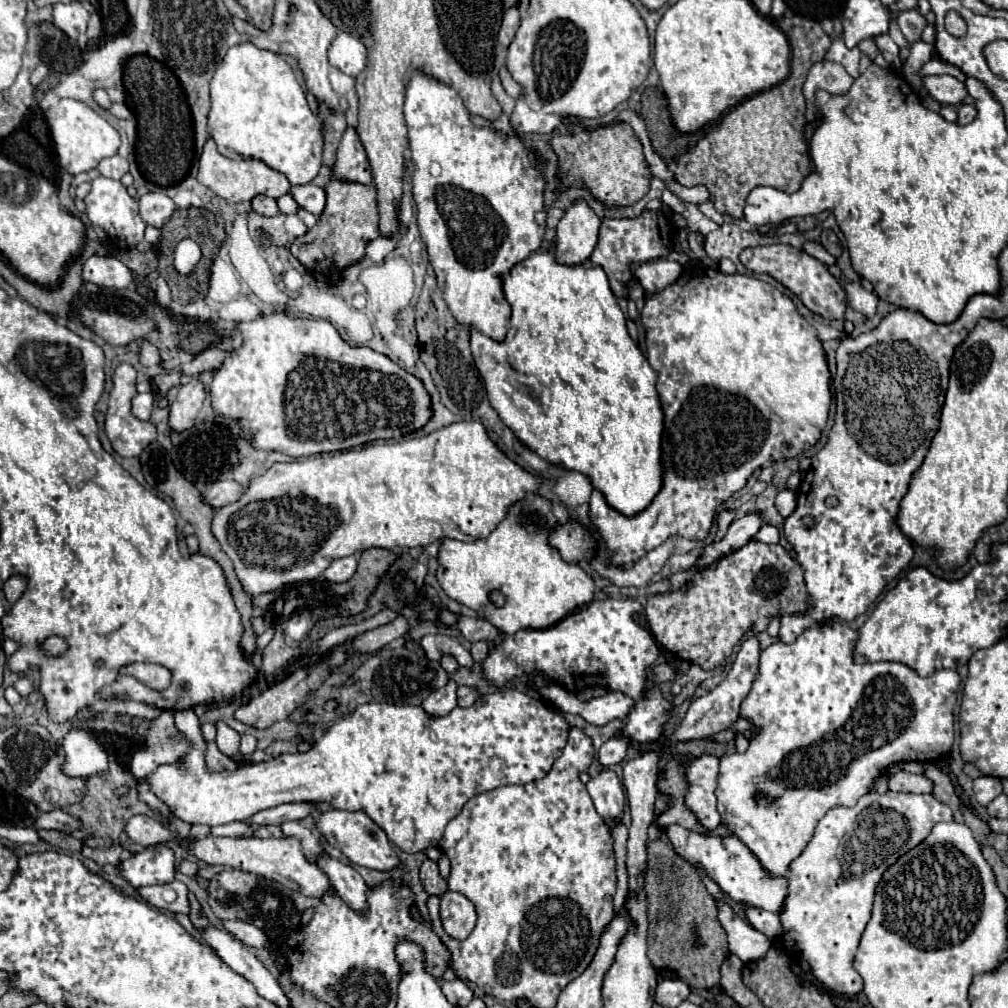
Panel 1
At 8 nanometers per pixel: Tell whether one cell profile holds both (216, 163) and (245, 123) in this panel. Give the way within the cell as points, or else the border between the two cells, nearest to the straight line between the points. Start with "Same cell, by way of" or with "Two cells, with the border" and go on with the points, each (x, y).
Two cells, with the border (209, 137), (215, 140), (218, 152), (221, 152), (224, 156), (261, 160), (266, 166), (286, 176), (291, 186)

